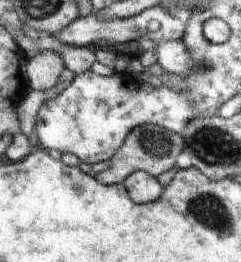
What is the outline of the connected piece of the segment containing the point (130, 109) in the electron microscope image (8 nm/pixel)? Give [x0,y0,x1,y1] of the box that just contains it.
[34,70,194,164]

